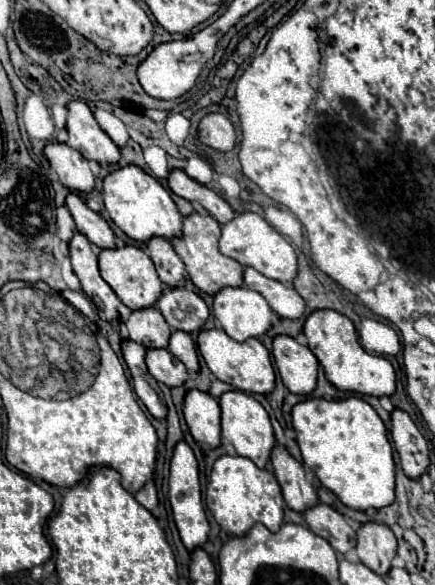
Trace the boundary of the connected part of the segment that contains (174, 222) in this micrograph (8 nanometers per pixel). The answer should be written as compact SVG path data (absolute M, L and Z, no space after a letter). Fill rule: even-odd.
M129 165L119 171L113 171L103 181L103 201L109 217L115 221L115 225L133 241L147 243L153 237L161 239L173 239L181 237L183 219L171 199L171 195L161 187L161 183L147 175L143 169Z

